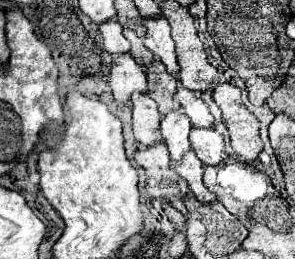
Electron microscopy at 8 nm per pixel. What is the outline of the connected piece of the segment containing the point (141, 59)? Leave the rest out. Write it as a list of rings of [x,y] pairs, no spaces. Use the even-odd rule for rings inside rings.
[[[125,29],[123,33],[125,33],[125,37],[127,37],[129,43],[131,43],[131,55],[133,55],[133,59],[137,59],[139,65],[149,67],[149,65],[153,63],[153,55],[151,55],[151,51],[143,45],[143,39],[139,39],[131,29]]]

